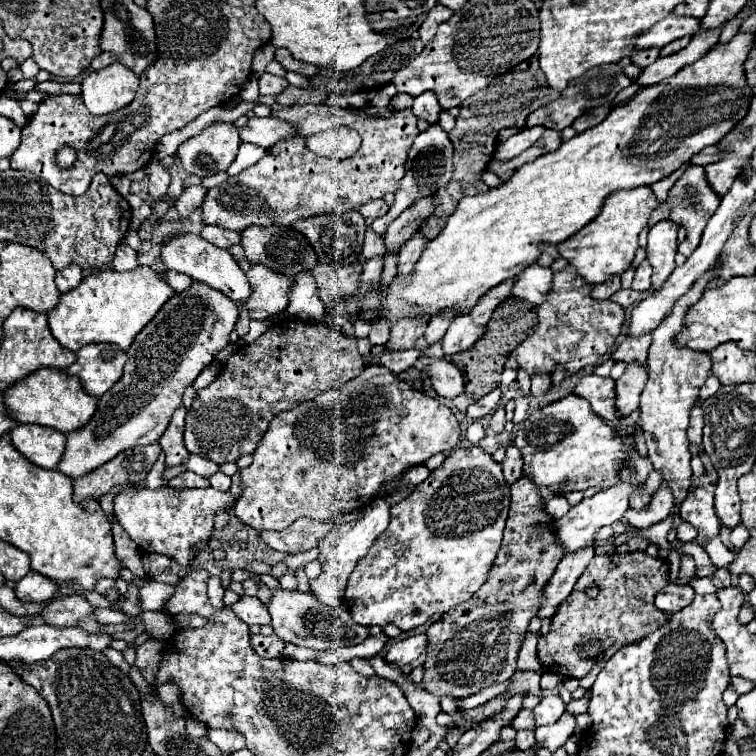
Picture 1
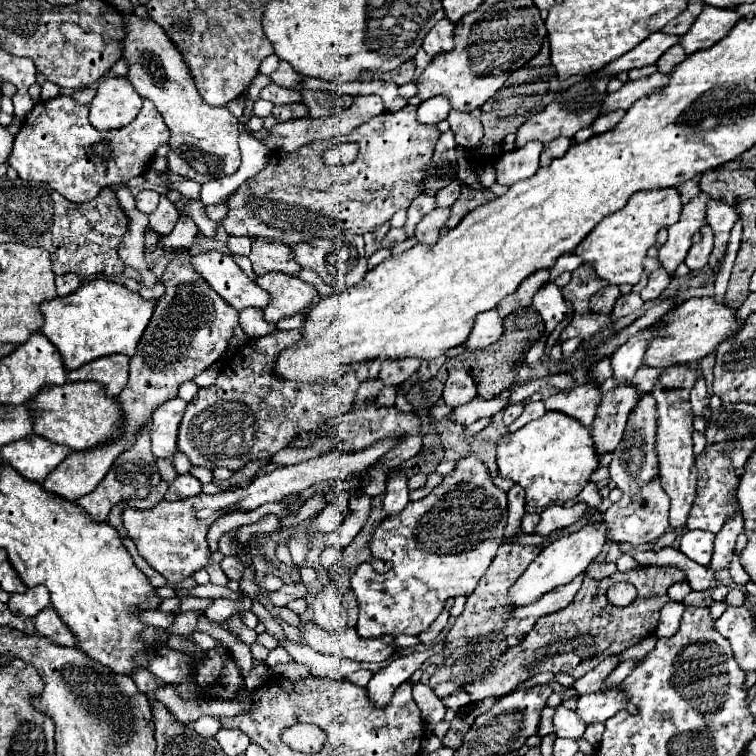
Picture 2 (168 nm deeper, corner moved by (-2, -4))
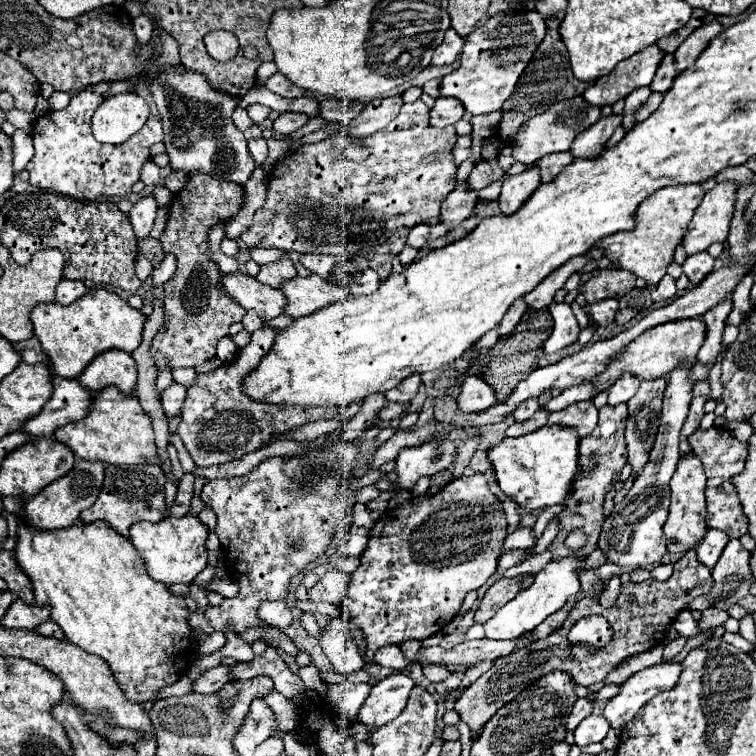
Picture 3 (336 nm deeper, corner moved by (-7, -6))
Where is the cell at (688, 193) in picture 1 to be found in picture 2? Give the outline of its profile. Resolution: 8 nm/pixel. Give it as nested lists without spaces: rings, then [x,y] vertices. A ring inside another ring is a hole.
[[[704,226],[704,228],[702,228],[702,234],[704,234],[702,242],[700,242],[700,244],[694,244],[694,246],[690,248],[686,260],[684,260],[684,264],[690,268],[690,272],[702,270],[702,268],[708,264],[708,256],[710,256],[710,252],[712,252],[712,240],[714,240],[714,236],[712,236],[710,226]]]

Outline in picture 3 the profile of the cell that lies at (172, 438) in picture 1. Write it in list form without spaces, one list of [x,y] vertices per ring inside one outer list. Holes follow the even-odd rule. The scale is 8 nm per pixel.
[[[171,384],[163,396],[161,396],[161,406],[163,406],[163,412],[169,420],[181,416],[181,408],[183,408],[183,400],[185,400],[185,394],[187,390],[181,386],[181,384]]]

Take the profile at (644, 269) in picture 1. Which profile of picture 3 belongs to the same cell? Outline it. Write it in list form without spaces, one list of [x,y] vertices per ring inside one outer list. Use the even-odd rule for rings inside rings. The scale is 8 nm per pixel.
[[[663,276],[661,282],[653,288],[651,296],[653,296],[653,302],[657,302],[657,304],[665,304],[665,302],[669,302],[669,300],[675,296],[675,292],[677,292],[677,288],[675,288],[675,280],[673,280],[671,276]]]

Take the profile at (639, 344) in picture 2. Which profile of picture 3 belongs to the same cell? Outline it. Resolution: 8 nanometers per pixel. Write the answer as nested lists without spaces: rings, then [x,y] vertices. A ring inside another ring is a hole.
[[[625,372],[607,392],[609,392],[609,404],[615,406],[615,404],[621,404],[621,402],[629,402],[629,398],[639,390],[639,384],[641,384],[641,378]]]

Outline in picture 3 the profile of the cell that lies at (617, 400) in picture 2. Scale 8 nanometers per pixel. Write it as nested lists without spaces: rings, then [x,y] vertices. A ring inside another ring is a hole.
[[[605,404],[603,408],[599,408],[599,422],[595,426],[595,430],[581,438],[579,444],[579,476],[575,480],[575,488],[571,492],[571,496],[567,498],[567,514],[559,514],[561,518],[561,530],[557,534],[557,538],[553,540],[553,544],[549,546],[553,558],[563,558],[563,556],[571,556],[571,552],[577,552],[579,556],[589,556],[597,544],[601,526],[603,526],[603,500],[607,496],[609,490],[613,490],[613,484],[619,476],[619,472],[623,470],[623,466],[627,464],[627,448],[625,448],[625,420],[627,420],[627,404]],[[573,530],[581,530],[587,534],[587,544],[579,550],[571,550],[565,546],[565,538],[569,532]]]

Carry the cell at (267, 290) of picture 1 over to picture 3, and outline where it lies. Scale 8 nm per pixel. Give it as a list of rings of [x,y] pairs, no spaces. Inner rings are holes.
[[[311,274],[307,278],[291,278],[285,280],[281,286],[283,294],[287,296],[287,304],[283,312],[291,318],[301,318],[307,314],[313,314],[331,302],[347,300],[351,294],[347,288],[339,288],[335,284],[329,284],[327,280],[319,278],[317,274]]]

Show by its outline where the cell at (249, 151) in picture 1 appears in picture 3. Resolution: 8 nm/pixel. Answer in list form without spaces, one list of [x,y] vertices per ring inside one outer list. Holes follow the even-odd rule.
[[[251,138],[251,140],[247,142],[247,148],[249,148],[255,164],[257,164],[257,166],[263,166],[263,162],[267,160],[267,152],[269,152],[267,140],[265,140],[265,138]]]

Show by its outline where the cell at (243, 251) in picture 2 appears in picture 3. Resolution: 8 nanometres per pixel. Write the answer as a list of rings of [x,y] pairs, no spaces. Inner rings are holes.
[[[249,248],[249,256],[251,260],[255,260],[257,264],[267,264],[273,260],[283,258],[283,250],[275,250],[275,248]]]

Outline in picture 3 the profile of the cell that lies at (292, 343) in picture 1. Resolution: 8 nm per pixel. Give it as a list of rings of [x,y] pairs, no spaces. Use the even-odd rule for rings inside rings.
[[[261,328],[253,332],[251,342],[239,350],[237,358],[229,364],[223,364],[213,374],[197,374],[197,380],[187,390],[187,398],[181,412],[181,422],[177,428],[177,434],[181,436],[185,448],[189,450],[191,458],[197,466],[213,466],[223,464],[241,458],[243,454],[249,454],[253,450],[259,450],[261,446],[269,444],[271,440],[277,440],[307,422],[325,420],[325,418],[337,418],[341,414],[341,408],[337,406],[287,406],[287,404],[265,404],[259,400],[253,400],[243,390],[243,380],[259,366],[263,356],[271,350],[275,336],[279,334],[279,328]]]

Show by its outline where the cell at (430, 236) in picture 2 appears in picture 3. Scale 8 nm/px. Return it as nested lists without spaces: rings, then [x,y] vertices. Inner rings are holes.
[[[465,182],[457,184],[453,192],[447,194],[447,198],[441,204],[441,214],[439,214],[439,224],[445,228],[455,228],[459,226],[467,216],[471,216],[471,210],[477,202],[477,194],[469,192]]]

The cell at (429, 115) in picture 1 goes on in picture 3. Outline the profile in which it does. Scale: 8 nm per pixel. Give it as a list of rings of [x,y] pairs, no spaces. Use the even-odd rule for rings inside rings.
[[[437,98],[435,106],[431,108],[429,124],[437,126],[437,128],[451,126],[457,120],[461,120],[463,112],[465,110],[463,110],[463,104],[459,104],[459,100],[455,100],[455,98]]]

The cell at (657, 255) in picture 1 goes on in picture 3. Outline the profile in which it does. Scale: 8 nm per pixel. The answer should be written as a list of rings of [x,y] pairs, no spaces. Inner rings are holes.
[[[723,182],[705,192],[681,242],[687,256],[707,250],[713,242],[723,244],[723,240],[727,240],[735,204],[735,190],[737,186],[733,182]]]

